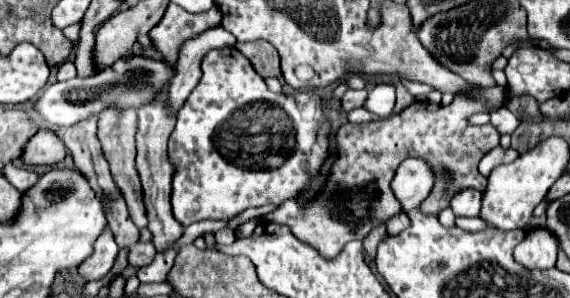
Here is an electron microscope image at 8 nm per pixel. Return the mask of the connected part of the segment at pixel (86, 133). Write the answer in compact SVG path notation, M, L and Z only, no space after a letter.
M90 117L88 121L80 121L72 127L68 127L62 135L62 141L66 149L74 157L74 165L80 167L82 175L88 177L92 189L108 191L114 195L114 179L110 175L108 161L104 159L100 141L96 137L96 123L98 117Z

